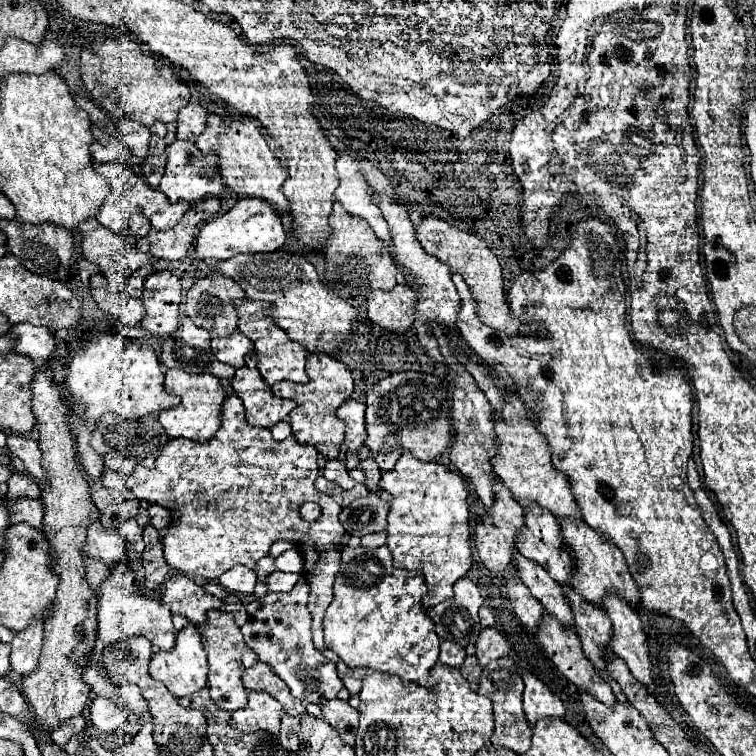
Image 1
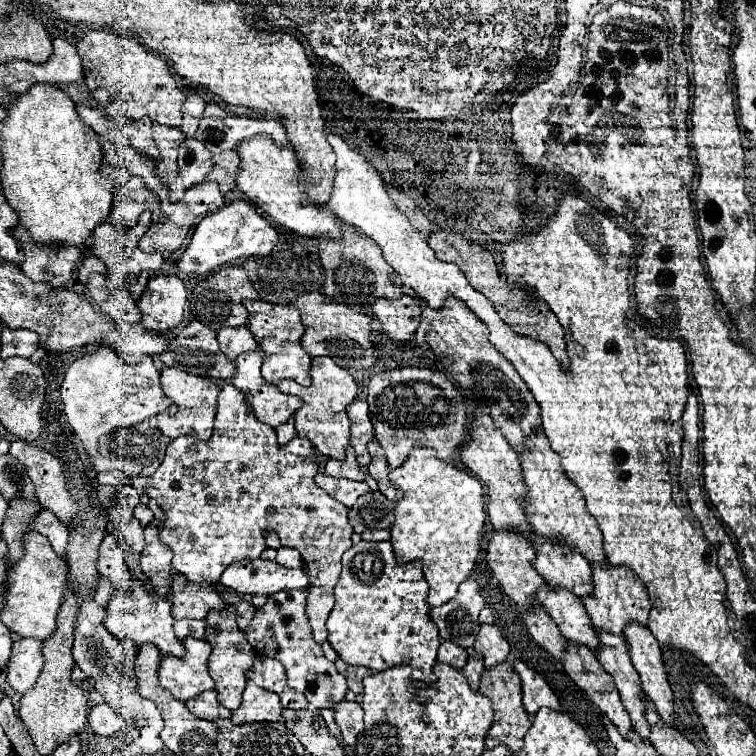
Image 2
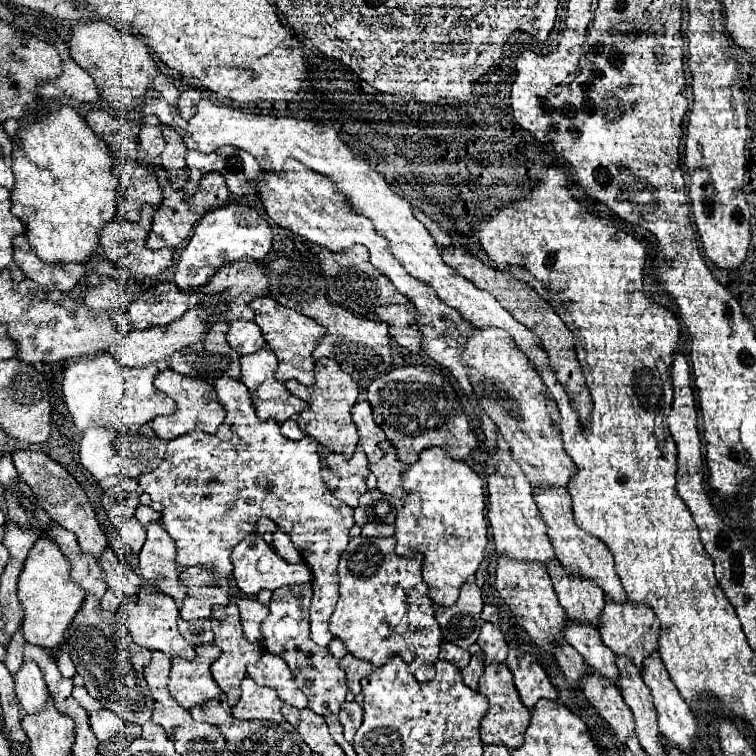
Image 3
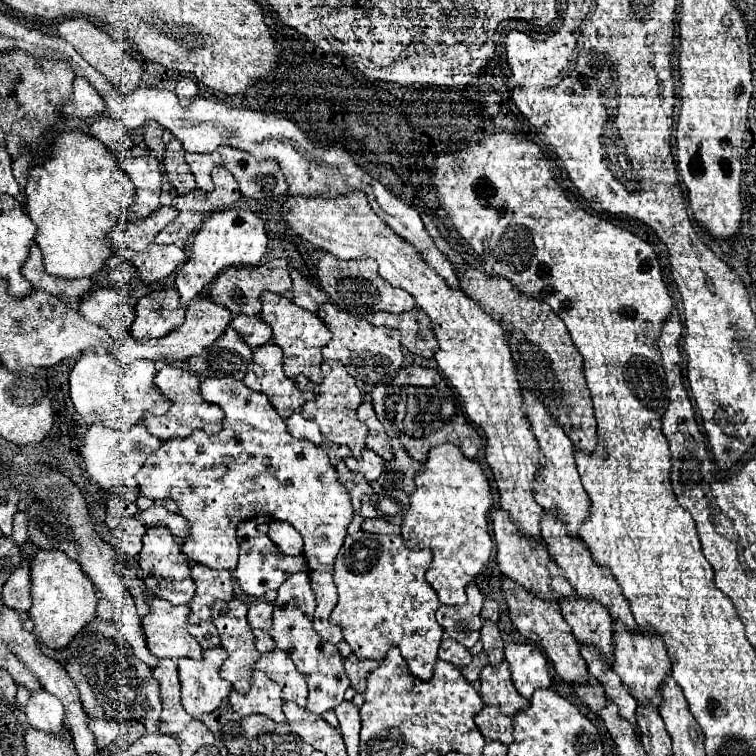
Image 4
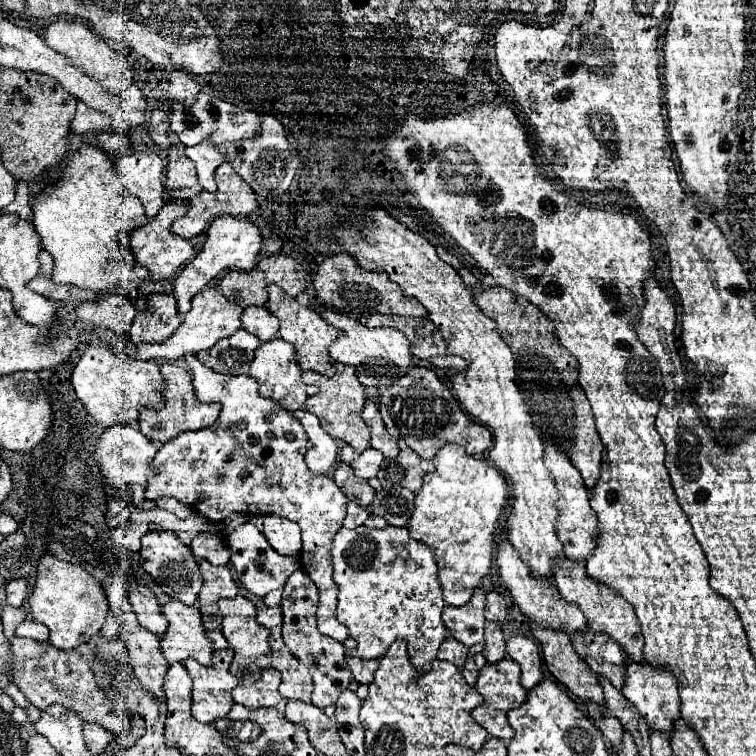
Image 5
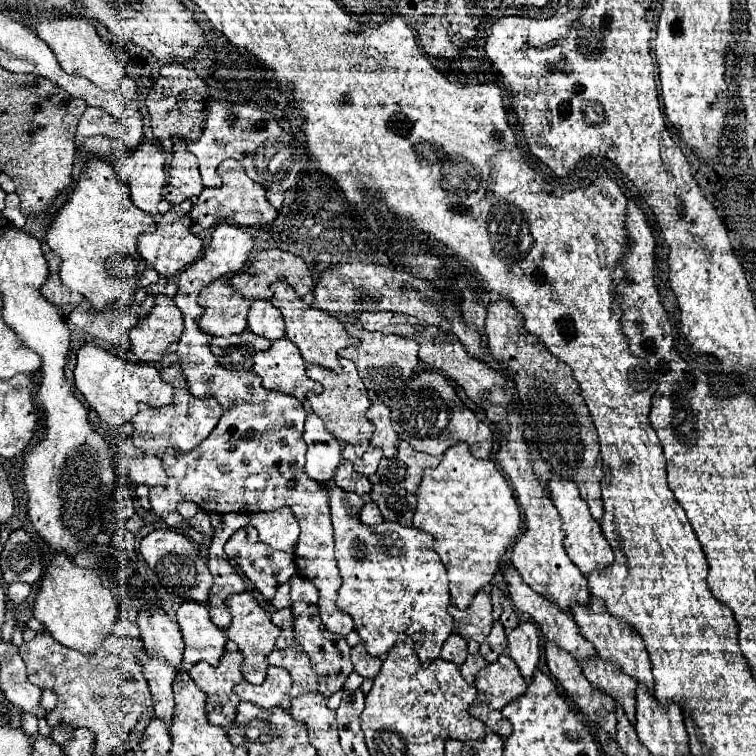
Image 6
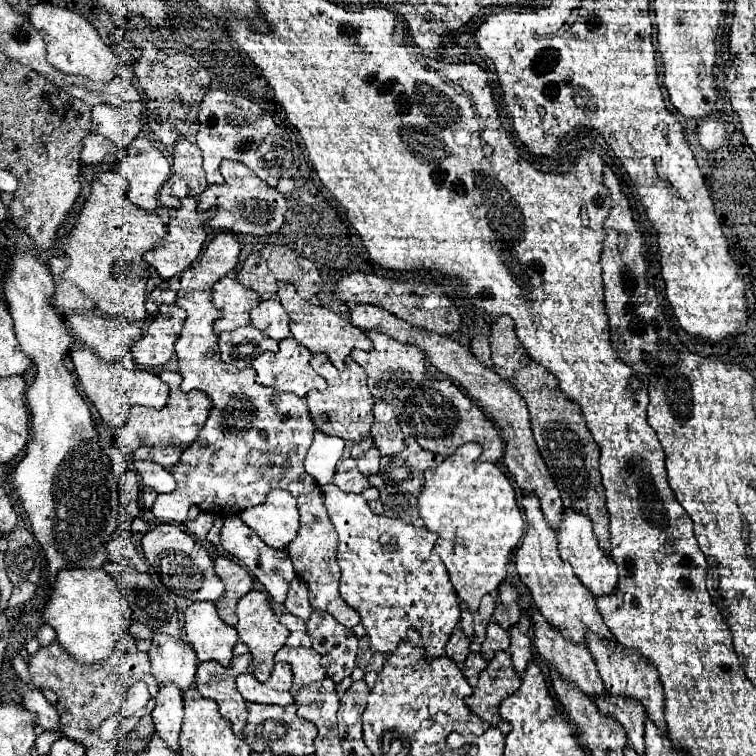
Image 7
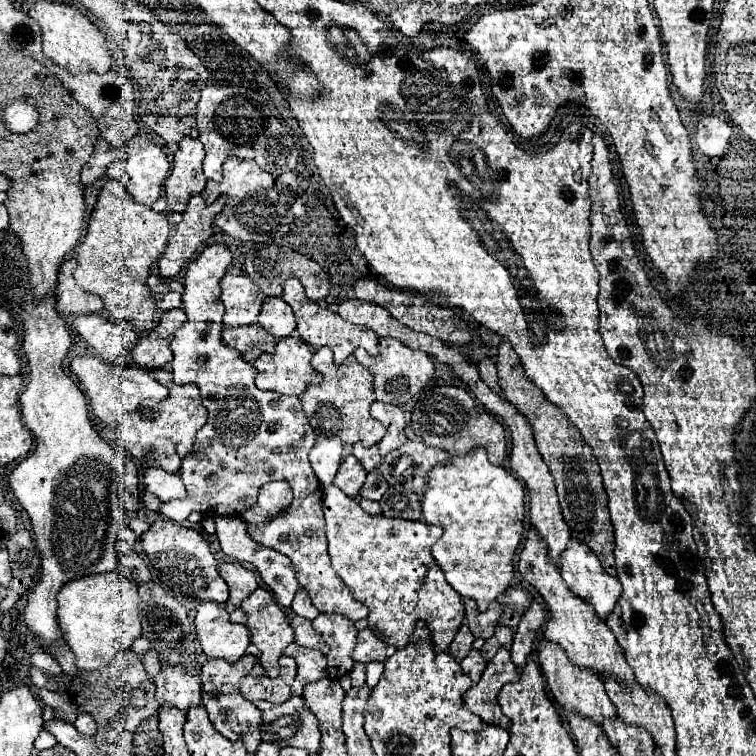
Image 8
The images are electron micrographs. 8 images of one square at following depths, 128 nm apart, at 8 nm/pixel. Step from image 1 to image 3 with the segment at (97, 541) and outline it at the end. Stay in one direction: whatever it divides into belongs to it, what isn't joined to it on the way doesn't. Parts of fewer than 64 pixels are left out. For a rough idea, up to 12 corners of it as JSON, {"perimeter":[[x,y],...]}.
{"perimeter":[[112,546],[98,558],[108,588],[132,598],[144,580]]}

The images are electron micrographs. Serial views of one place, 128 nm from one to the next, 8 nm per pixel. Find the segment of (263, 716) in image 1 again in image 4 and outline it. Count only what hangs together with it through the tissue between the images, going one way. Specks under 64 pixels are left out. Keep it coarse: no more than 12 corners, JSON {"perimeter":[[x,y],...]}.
{"perimeter":[[262,672],[246,694],[232,692],[238,716],[264,714],[284,722],[280,688]]}

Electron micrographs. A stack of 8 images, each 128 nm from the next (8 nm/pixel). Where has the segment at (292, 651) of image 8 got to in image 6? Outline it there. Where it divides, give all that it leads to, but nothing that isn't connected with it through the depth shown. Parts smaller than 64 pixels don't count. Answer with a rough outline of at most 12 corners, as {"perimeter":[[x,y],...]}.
{"perimeter":[[294,644],[268,654],[268,664],[288,670],[290,696],[318,690],[308,656]]}

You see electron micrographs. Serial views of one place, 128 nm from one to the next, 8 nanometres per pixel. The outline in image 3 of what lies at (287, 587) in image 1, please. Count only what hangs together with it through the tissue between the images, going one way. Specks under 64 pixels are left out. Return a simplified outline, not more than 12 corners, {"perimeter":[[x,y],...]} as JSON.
{"perimeter":[[252,534],[232,552],[236,586],[260,590],[304,584],[310,568],[288,564]]}

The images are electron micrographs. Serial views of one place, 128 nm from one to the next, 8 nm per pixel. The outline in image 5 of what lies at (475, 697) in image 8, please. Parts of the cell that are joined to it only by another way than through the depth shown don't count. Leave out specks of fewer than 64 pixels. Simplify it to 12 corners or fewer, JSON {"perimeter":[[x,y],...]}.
{"perimeter":[[510,658],[486,664],[472,718],[494,738],[514,738],[506,714],[528,696]]}

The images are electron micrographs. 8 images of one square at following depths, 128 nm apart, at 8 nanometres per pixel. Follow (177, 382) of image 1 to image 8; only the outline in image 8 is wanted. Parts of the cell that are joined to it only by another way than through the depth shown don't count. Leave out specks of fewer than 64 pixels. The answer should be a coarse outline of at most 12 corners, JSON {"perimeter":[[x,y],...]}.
{"perimeter":[[196,384],[168,386],[116,428],[114,444],[178,472],[206,422]]}

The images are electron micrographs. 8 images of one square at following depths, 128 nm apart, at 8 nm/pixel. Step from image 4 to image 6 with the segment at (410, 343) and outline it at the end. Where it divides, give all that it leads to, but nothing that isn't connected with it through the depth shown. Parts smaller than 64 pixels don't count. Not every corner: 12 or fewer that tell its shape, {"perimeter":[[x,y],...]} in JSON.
{"perimeter":[[362,312],[366,330],[414,338],[420,360],[472,400],[504,378],[460,340],[406,314]]}

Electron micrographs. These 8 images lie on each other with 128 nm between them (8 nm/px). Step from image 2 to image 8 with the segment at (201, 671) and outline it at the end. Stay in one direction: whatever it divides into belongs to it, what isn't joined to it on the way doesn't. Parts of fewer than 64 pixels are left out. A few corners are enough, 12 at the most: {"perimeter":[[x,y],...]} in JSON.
{"perimeter":[[256,656],[202,666],[202,702],[228,740],[250,752],[260,740],[262,712],[240,696],[238,682]]}

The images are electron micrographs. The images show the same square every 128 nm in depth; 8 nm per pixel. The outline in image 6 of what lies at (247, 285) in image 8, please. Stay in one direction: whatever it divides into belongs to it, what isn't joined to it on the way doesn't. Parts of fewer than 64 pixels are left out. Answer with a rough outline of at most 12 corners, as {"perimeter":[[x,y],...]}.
{"perimeter":[[226,280],[200,296],[198,328],[210,336],[246,330],[250,300]]}

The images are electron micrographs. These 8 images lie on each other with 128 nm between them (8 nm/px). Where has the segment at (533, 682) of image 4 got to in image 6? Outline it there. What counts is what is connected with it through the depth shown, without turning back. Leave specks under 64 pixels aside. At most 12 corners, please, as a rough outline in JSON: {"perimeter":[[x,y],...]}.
{"perimeter":[[534,624],[508,632],[508,656],[532,680],[540,662]]}

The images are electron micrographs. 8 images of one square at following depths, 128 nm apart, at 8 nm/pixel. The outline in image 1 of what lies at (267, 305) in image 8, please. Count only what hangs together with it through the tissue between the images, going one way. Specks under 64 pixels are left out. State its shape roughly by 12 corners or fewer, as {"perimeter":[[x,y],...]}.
{"perimeter":[[234,332],[212,338],[214,356],[240,368],[252,342]]}

